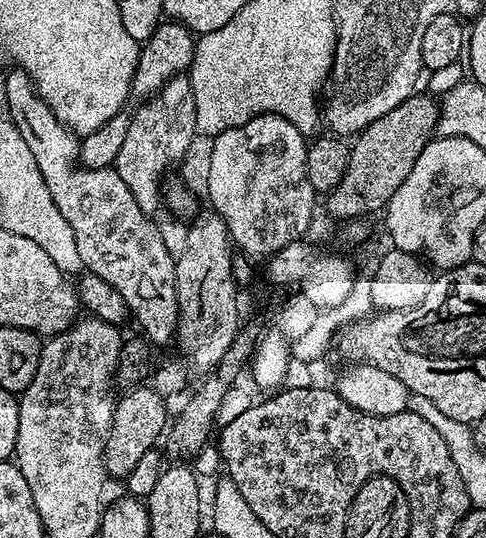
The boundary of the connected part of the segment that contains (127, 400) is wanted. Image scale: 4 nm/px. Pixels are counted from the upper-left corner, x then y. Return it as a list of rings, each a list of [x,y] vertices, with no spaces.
[[[143,384],[125,391],[126,394],[114,403],[114,415],[112,416],[112,428],[104,448],[104,464],[106,473],[111,479],[125,480],[128,472],[136,468],[140,456],[144,452],[155,449],[159,444],[158,437],[163,437],[168,426],[166,418],[167,399],[154,389],[153,385]]]

